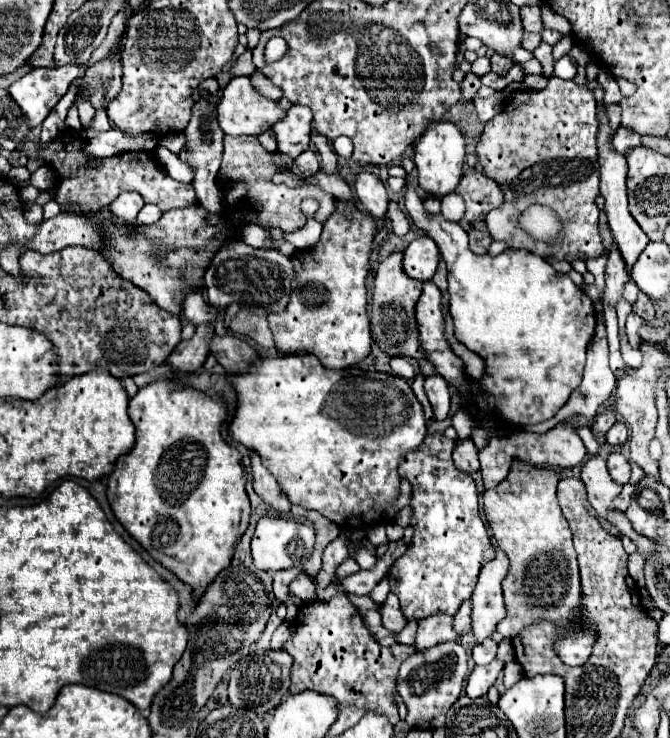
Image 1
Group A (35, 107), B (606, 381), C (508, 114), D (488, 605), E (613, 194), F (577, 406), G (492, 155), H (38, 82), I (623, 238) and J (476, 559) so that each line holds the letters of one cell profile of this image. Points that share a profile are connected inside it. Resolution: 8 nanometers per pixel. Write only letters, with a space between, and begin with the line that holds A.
A H
B F
C G
D
E I
J

